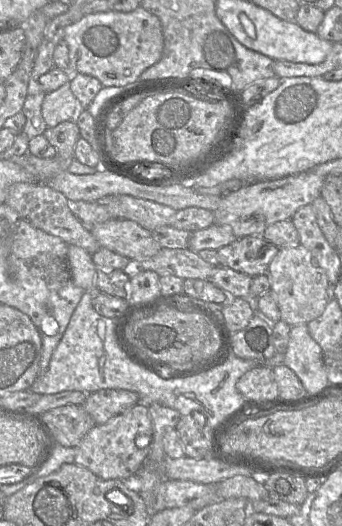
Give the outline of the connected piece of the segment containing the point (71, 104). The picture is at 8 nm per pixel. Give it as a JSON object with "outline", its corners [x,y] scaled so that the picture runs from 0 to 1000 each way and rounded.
{"outline":[[[199,154],[167,171],[135,179],[123,198],[123,219],[140,243],[149,243],[187,230],[225,232],[243,207]]]}

